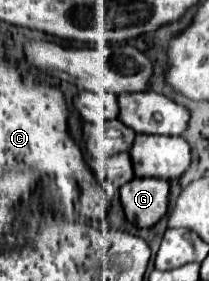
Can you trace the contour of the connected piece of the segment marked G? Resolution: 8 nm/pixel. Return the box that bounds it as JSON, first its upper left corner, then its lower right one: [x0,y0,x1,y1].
[119,177,169,227]

